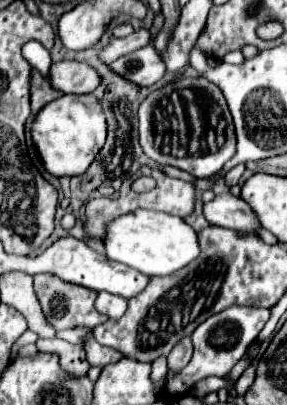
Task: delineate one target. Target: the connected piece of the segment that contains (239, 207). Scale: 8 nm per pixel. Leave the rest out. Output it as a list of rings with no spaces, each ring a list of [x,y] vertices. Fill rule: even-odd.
[[[230,193],[216,195],[214,201],[204,203],[204,215],[210,221],[210,225],[234,229],[234,231],[246,231],[256,233],[262,229],[258,223],[258,215],[250,211],[250,205],[242,197],[234,197]]]

